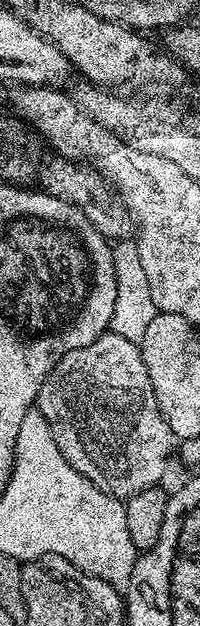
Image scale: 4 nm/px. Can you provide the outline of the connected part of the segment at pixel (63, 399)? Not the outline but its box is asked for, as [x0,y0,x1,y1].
[35,332,175,500]

